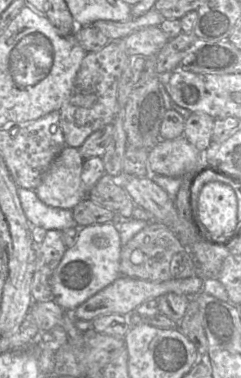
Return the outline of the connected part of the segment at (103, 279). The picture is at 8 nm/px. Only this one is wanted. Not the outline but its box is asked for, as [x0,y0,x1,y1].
[52,223,120,311]

